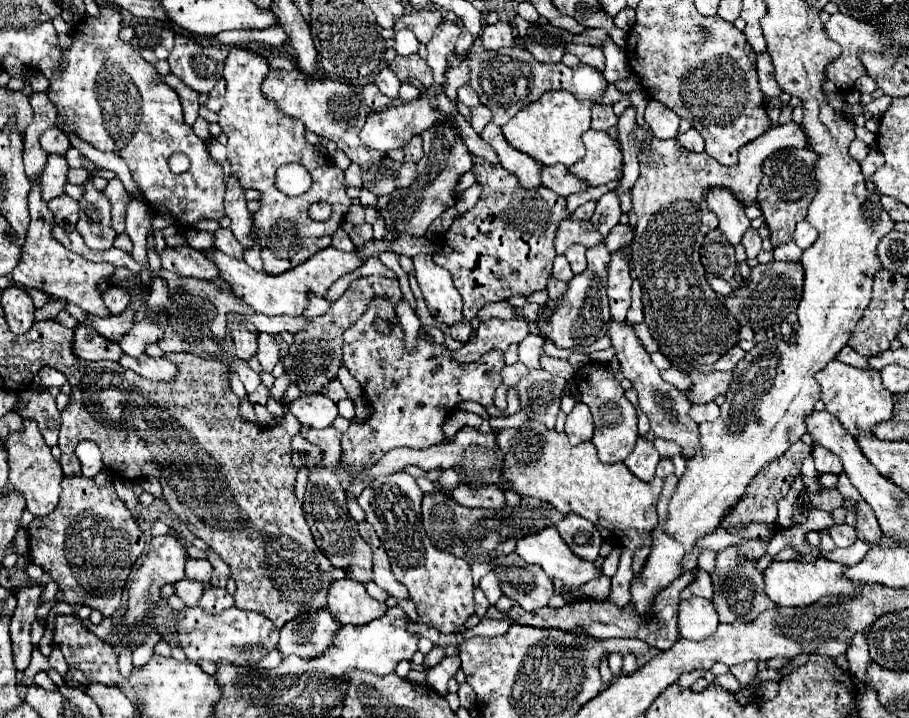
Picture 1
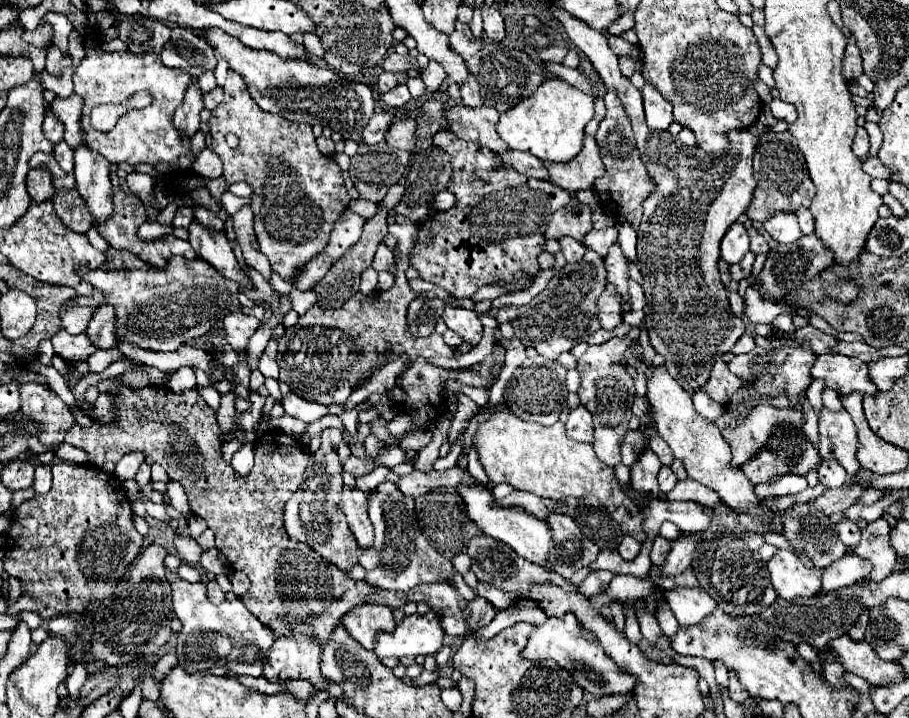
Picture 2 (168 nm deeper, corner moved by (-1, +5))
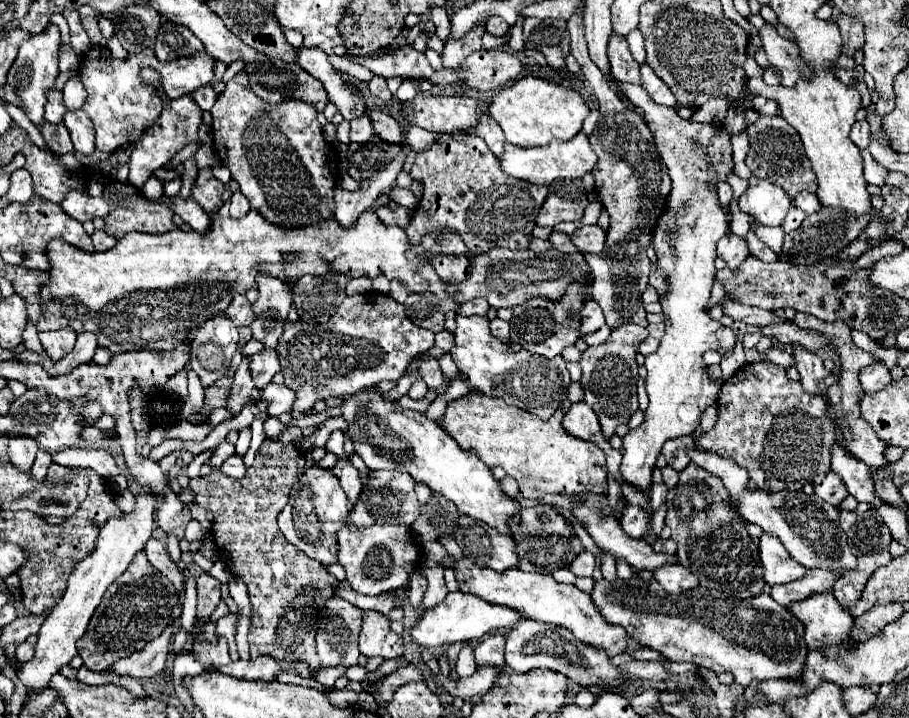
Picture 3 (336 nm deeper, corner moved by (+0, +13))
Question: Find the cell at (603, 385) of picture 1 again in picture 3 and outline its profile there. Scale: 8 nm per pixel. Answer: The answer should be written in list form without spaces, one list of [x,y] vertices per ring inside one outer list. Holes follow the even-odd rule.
[[[626,323],[622,327],[612,329],[610,337],[602,345],[592,345],[582,353],[580,365],[582,365],[582,391],[584,401],[596,411],[602,435],[610,441],[610,437],[616,433],[616,427],[620,423],[628,423],[630,415],[638,409],[636,399],[636,379],[638,379],[638,363],[636,363],[636,351],[638,345],[648,337],[648,329]]]

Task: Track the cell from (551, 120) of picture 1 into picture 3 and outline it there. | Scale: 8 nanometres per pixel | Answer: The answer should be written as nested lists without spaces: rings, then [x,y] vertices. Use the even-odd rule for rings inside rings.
[[[522,77],[512,87],[494,95],[490,115],[502,127],[506,141],[518,147],[544,147],[552,139],[570,141],[582,129],[582,119],[588,115],[588,105],[580,93],[562,83],[554,83],[542,77]]]

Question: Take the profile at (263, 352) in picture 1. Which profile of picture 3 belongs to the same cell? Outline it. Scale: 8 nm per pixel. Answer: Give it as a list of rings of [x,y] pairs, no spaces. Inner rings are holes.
[[[260,351],[256,355],[250,357],[250,371],[254,375],[254,383],[256,387],[266,387],[272,377],[280,371],[280,363],[278,363],[278,357],[276,355],[270,355],[270,351]]]

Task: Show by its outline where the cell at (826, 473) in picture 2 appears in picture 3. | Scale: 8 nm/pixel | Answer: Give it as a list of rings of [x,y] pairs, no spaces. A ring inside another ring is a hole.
[[[826,471],[826,475],[814,477],[814,493],[834,507],[838,507],[840,501],[848,495],[846,485],[838,479],[838,475],[834,475],[834,471]]]

